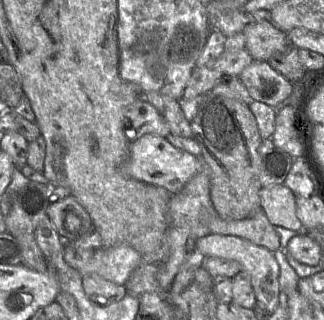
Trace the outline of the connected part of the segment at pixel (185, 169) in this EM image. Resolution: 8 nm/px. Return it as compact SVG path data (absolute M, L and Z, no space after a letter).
M145 134L130 143L122 172L135 180L163 187L173 195L181 192L200 168L201 160L198 157L174 147L165 137Z

